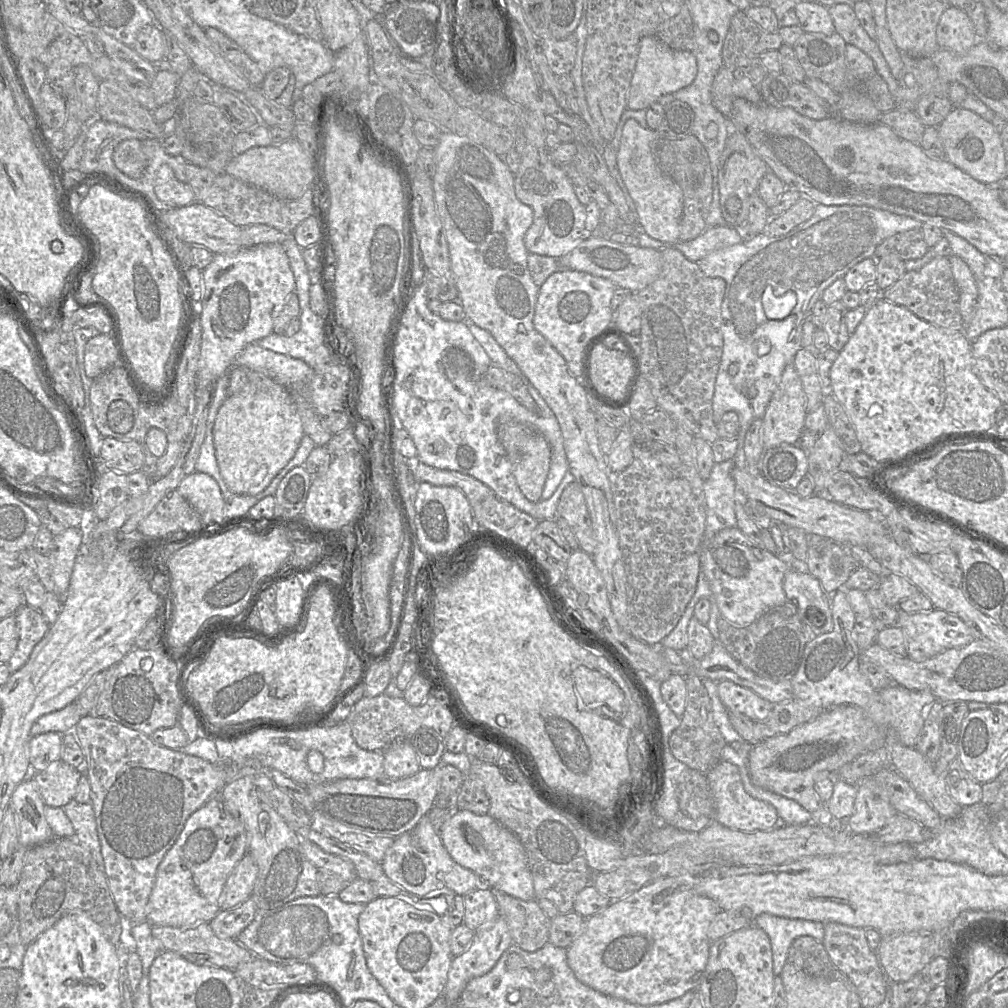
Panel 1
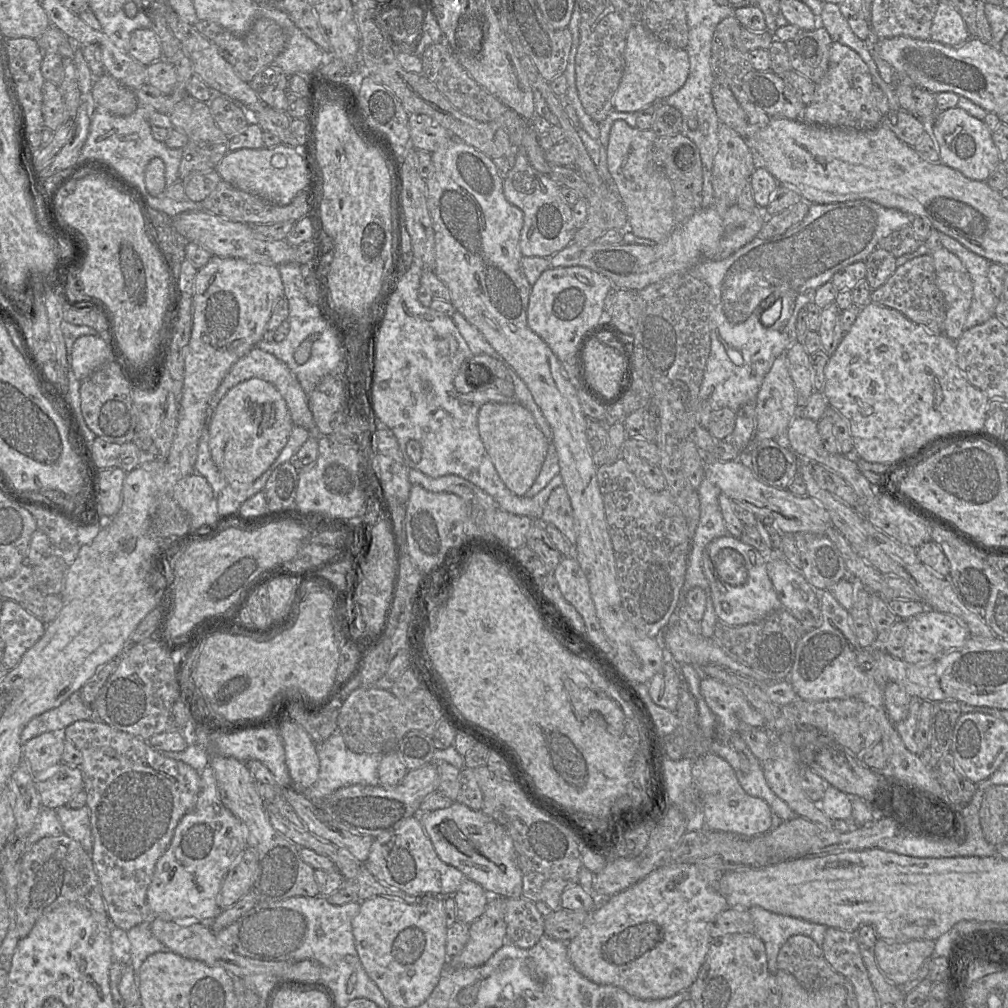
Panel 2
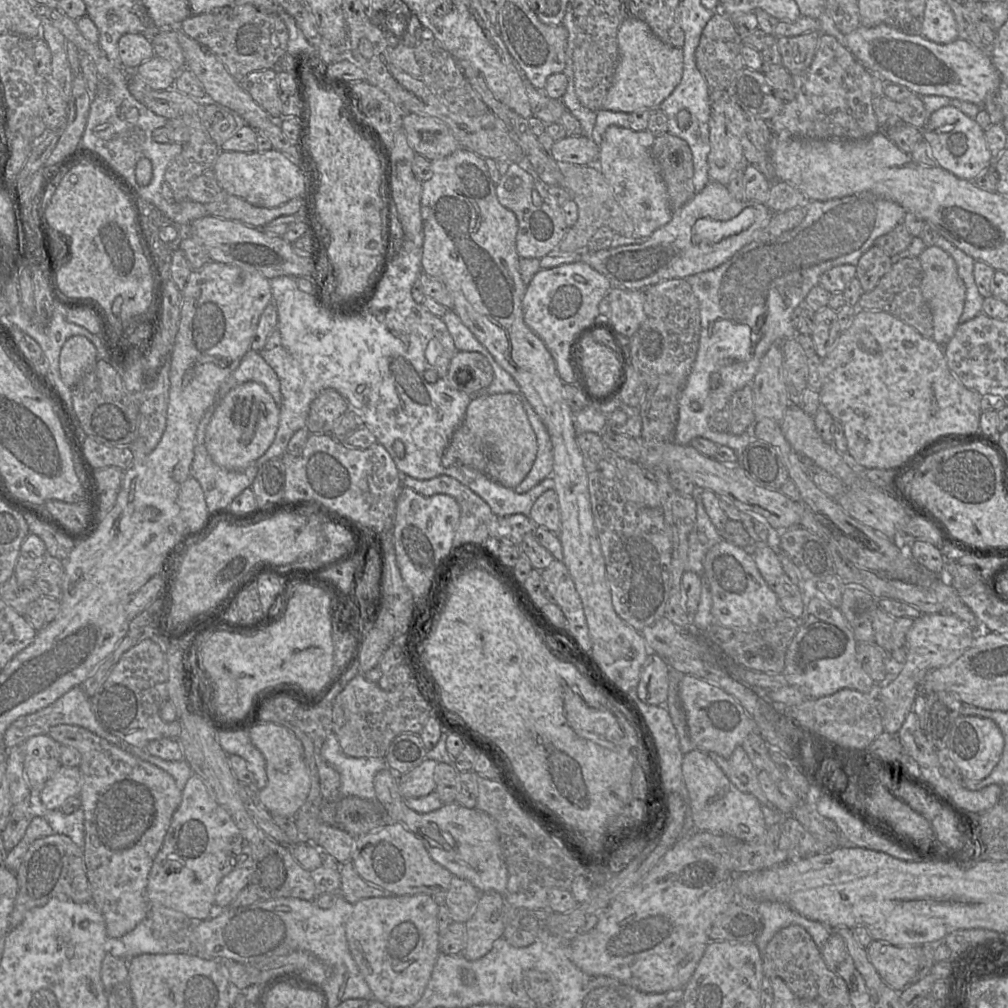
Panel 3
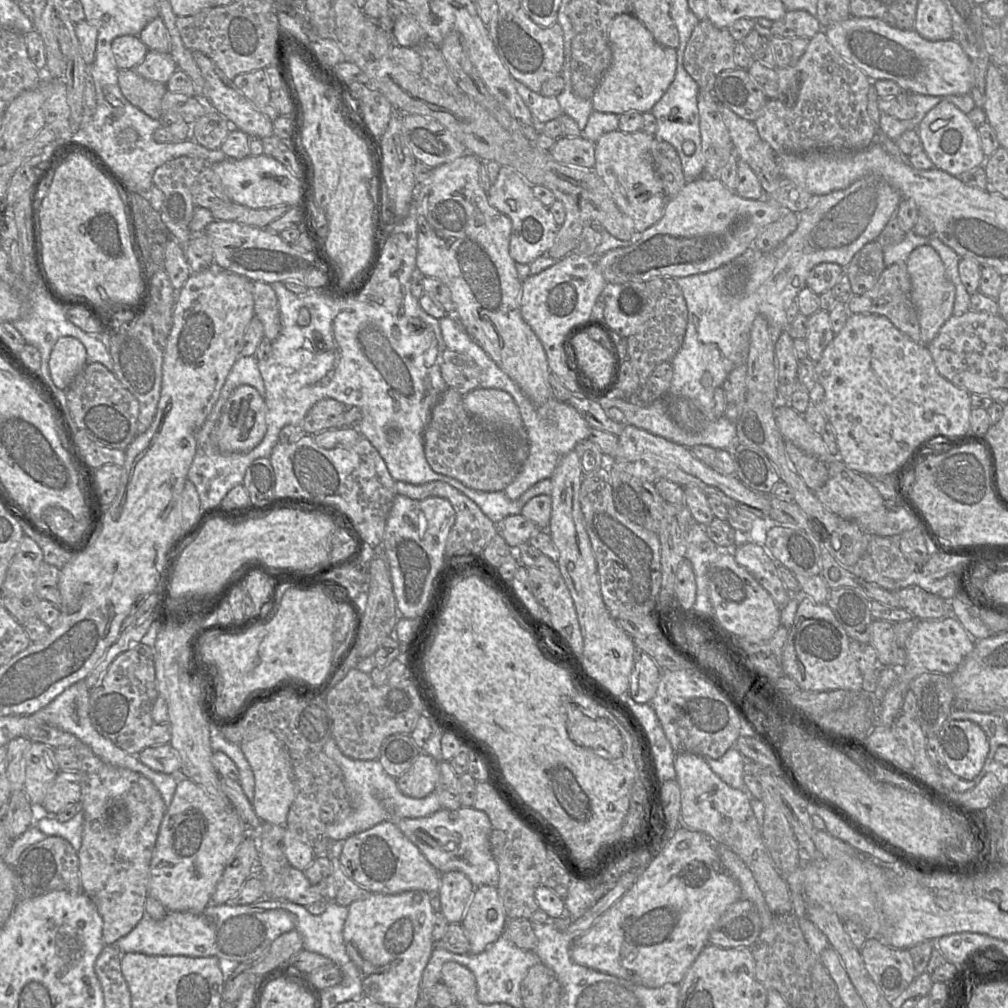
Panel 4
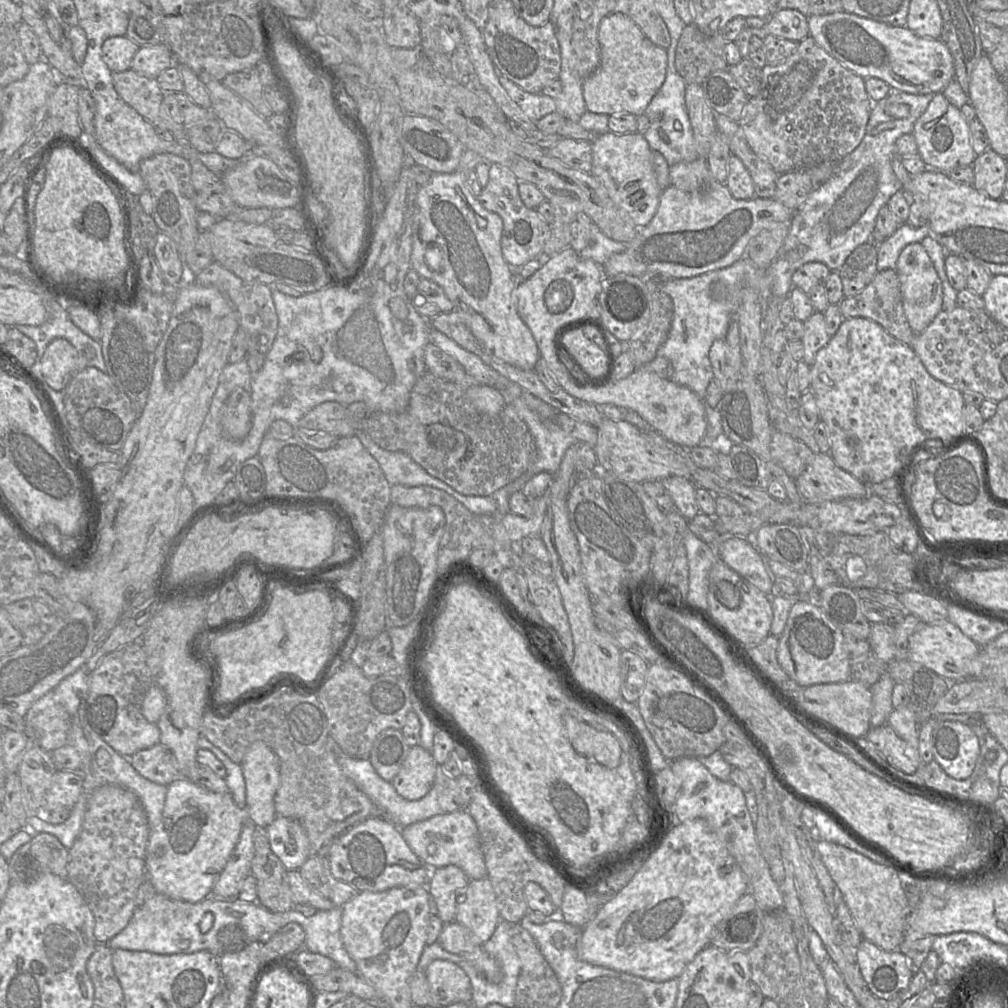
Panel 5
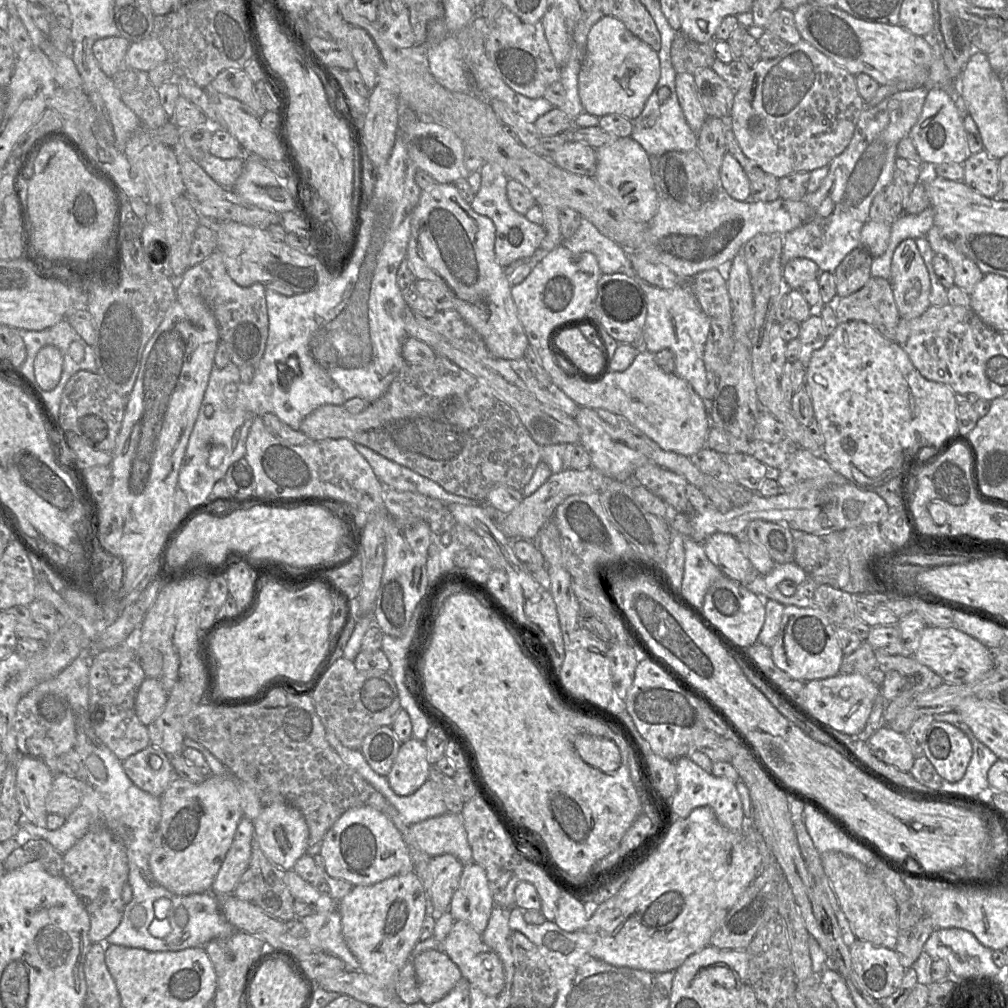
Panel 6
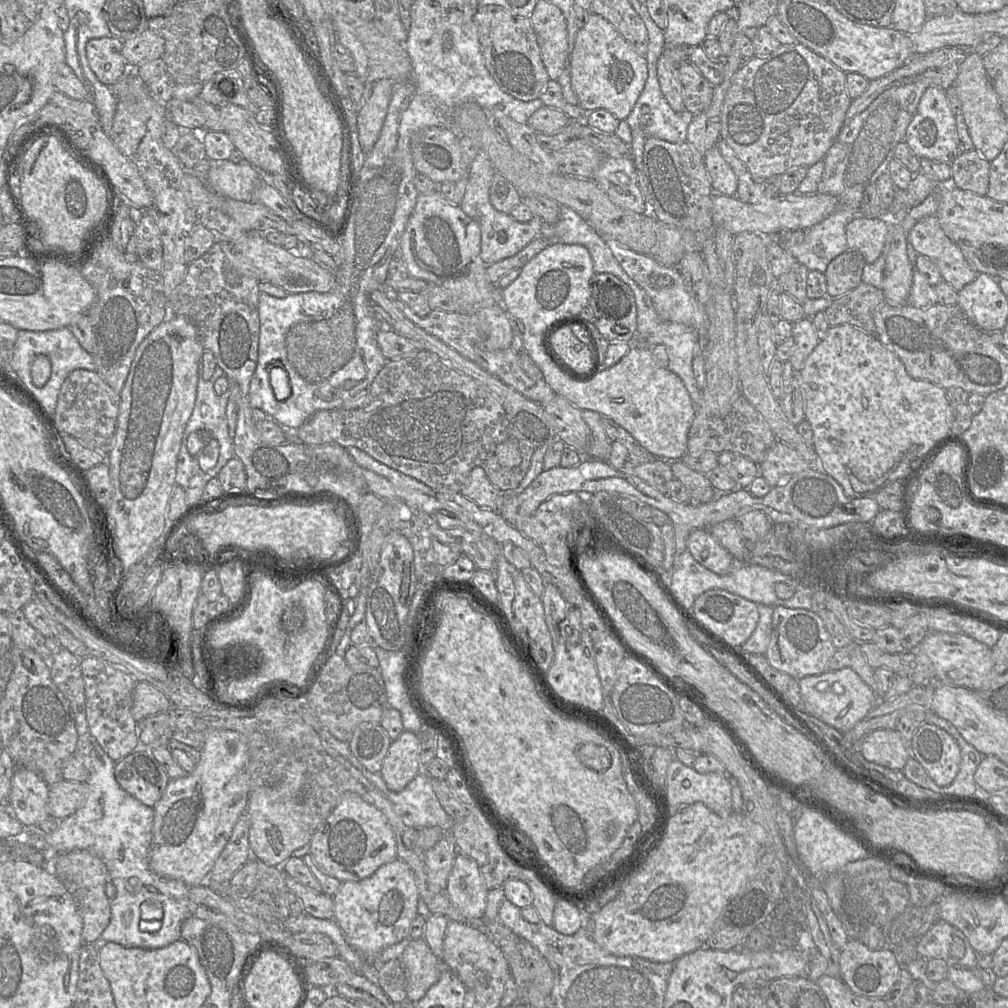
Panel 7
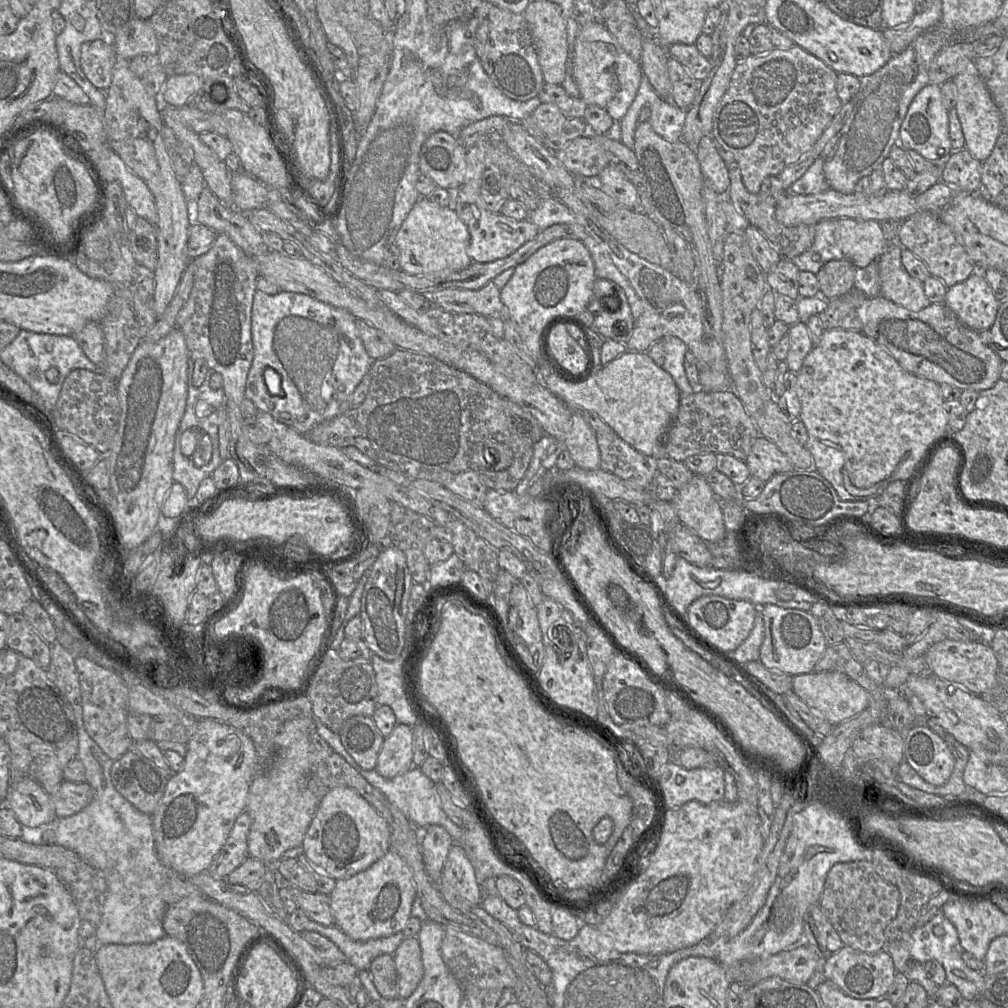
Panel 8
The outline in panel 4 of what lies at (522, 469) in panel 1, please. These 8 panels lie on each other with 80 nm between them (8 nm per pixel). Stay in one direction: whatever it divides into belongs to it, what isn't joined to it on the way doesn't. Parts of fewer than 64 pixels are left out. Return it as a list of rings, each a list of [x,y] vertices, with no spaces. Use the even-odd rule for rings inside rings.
[[[476,388],[464,395],[469,414],[501,432],[517,432],[526,437],[519,409],[513,397],[502,390]]]

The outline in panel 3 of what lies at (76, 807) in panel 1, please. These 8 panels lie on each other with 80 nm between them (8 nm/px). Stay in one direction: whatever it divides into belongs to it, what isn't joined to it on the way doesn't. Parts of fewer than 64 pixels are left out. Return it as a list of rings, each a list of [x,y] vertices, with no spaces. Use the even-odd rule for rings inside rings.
[[[42,809],[44,817],[56,834],[68,836],[78,847],[85,844],[84,811],[77,809],[72,814],[64,814],[60,810]]]

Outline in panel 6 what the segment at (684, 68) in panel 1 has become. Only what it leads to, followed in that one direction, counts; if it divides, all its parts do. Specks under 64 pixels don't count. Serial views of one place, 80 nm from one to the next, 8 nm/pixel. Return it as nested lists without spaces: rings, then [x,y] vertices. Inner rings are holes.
[[[604,16],[592,26],[586,49],[586,56],[578,74],[578,92],[584,111],[599,117],[616,113],[630,120],[636,119],[660,78],[658,51],[640,40],[627,29],[622,21],[613,16]]]

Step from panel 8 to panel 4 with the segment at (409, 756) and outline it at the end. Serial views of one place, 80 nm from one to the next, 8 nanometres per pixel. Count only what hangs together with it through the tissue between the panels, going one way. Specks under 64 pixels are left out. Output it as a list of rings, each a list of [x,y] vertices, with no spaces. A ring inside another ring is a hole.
[[[422,751],[410,768],[396,779],[396,784],[404,795],[424,798],[435,790],[437,781],[438,761]]]

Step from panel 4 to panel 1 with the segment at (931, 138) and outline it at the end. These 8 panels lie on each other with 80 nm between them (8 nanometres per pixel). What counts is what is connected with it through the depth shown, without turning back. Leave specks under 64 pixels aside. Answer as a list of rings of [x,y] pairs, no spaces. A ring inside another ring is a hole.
[[[955,107],[937,128],[946,160],[975,180],[996,185],[1005,172],[1007,159],[1000,134],[990,122],[968,109]]]

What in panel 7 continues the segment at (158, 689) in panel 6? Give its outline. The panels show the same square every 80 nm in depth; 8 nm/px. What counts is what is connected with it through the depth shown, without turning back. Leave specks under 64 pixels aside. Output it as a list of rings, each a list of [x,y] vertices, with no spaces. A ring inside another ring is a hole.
[[[137,682],[132,693],[131,715],[138,722],[161,712],[168,712],[171,703],[157,688],[147,682]]]

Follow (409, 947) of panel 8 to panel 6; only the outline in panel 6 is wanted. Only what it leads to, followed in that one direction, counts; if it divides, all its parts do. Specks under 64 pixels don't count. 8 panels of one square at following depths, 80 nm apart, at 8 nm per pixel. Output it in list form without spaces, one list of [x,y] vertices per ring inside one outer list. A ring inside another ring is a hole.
[[[427,950],[413,959],[420,1002],[430,1005],[445,997],[462,980],[457,965],[443,952]]]

